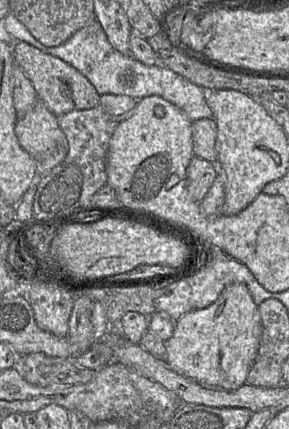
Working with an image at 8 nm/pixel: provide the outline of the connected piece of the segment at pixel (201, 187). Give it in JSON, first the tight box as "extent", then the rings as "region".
{"extent":[186,156,218,202],"region":[[[193,156],[186,169],[186,188],[192,199],[201,202],[218,175],[218,167],[198,156]]]}

